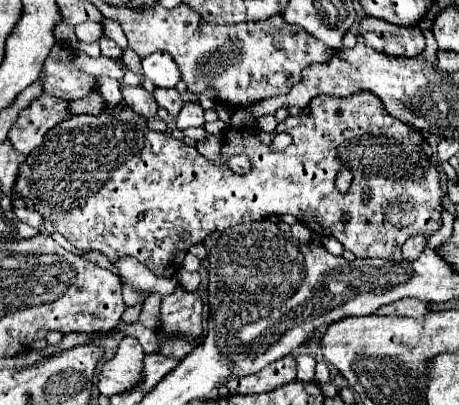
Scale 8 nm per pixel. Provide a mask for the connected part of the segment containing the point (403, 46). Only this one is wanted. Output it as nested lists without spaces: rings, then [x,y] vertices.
[[[366,16],[360,22],[358,34],[364,38],[364,44],[395,57],[413,58],[426,48],[426,40],[420,26],[398,28],[396,24],[386,24],[386,20]]]

